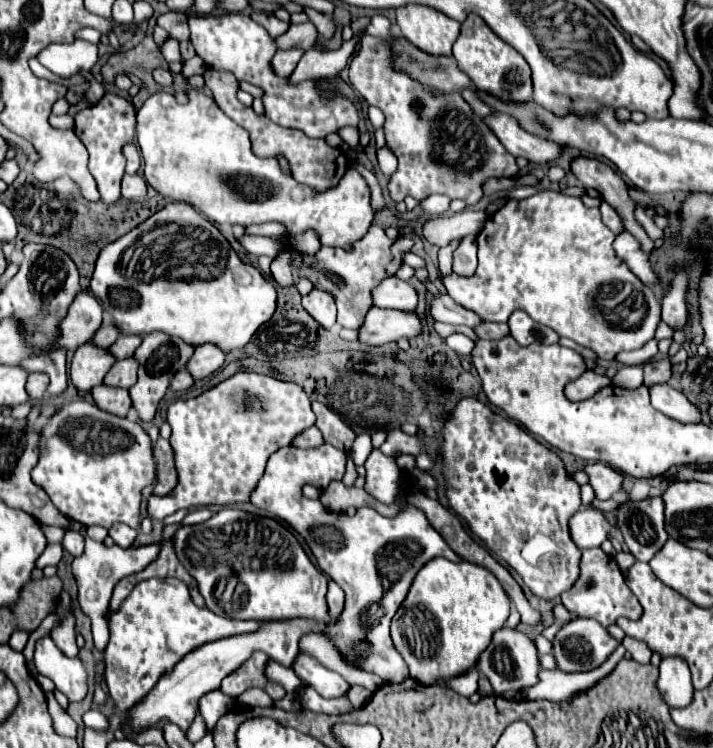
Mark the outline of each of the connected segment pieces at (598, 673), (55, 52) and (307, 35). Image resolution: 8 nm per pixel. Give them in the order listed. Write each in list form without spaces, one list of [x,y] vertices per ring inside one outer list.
[[[621,645],[615,651],[615,655],[611,655],[611,659],[607,659],[607,663],[603,663],[603,667],[597,667],[595,671],[587,671],[587,673],[565,673],[559,669],[541,671],[539,675],[541,681],[535,687],[523,691],[523,695],[527,699],[549,699],[557,703],[569,703],[575,695],[589,691],[601,679],[605,679],[623,657],[625,657],[625,647]]]
[[[75,39],[73,43],[51,43],[37,53],[39,63],[63,79],[69,79],[81,70],[90,72],[98,57],[97,45],[83,39]]]
[[[311,21],[291,25],[289,31],[285,35],[277,37],[275,41],[279,43],[279,47],[303,47],[307,51],[317,41],[317,27]]]

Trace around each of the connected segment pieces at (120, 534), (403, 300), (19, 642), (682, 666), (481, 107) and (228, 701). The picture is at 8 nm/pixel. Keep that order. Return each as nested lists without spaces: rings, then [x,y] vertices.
[[[115,523],[115,525],[109,529],[109,535],[115,539],[115,543],[117,543],[119,547],[131,547],[133,541],[135,541],[135,537],[137,537],[137,531],[131,529],[131,527],[125,525],[125,523]]]
[[[387,277],[375,289],[373,305],[401,311],[415,311],[417,307],[417,291],[399,277]]]
[[[15,631],[10,637],[8,644],[12,649],[22,652],[27,644],[29,635],[30,632],[27,631]]]
[[[663,657],[659,665],[657,687],[671,709],[685,707],[687,703],[691,703],[693,685],[691,685],[691,673],[685,659]]]
[[[465,89],[462,96],[477,115],[487,117],[487,115],[492,113],[489,105],[483,103],[483,101],[481,101],[481,99],[479,99],[479,97],[477,97],[477,95],[475,95],[475,93],[473,93],[470,89]]]
[[[221,689],[209,691],[201,697],[199,709],[201,709],[203,717],[207,719],[209,731],[211,731],[211,727],[215,727],[215,719],[219,719],[219,715],[225,715],[229,711],[229,705],[233,705],[233,697],[225,695]]]

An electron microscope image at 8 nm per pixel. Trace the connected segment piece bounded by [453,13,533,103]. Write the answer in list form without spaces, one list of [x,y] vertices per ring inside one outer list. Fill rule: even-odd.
[[[469,13],[467,19],[463,21],[461,33],[453,45],[453,57],[457,59],[459,67],[463,67],[463,71],[471,75],[473,83],[481,91],[491,91],[491,95],[499,99],[519,101],[519,103],[533,99],[531,69],[527,61],[513,47],[507,47],[507,43],[503,43],[479,15]]]

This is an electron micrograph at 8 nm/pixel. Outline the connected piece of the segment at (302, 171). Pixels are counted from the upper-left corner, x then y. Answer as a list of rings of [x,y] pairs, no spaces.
[[[207,69],[203,73],[203,77],[205,77],[207,91],[211,91],[215,103],[235,123],[239,123],[243,129],[249,131],[255,155],[261,155],[261,157],[275,157],[279,153],[285,155],[289,159],[289,167],[291,167],[291,173],[295,175],[295,179],[299,179],[299,183],[307,183],[309,187],[315,187],[317,191],[325,191],[327,187],[333,187],[345,175],[345,171],[349,167],[349,159],[341,149],[331,147],[325,139],[311,139],[311,137],[303,135],[303,131],[279,127],[279,125],[271,123],[265,115],[257,115],[251,107],[245,107],[243,103],[239,103],[235,97],[237,95],[237,79],[231,73]]]

